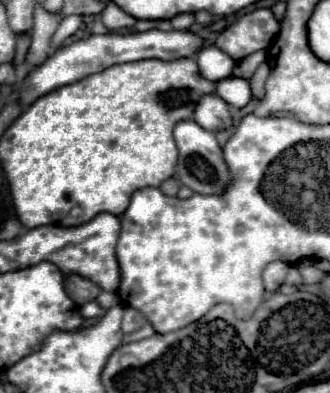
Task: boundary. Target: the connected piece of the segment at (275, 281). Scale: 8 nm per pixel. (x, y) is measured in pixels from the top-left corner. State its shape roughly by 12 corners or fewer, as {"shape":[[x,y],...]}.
{"shape":[[274,261],[262,273],[264,289],[278,291],[290,265]]}

